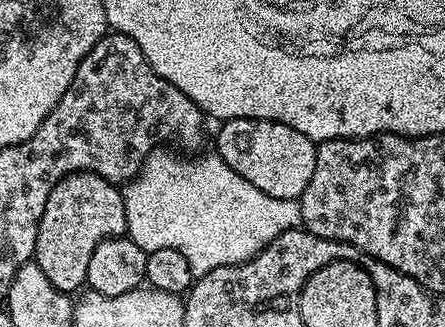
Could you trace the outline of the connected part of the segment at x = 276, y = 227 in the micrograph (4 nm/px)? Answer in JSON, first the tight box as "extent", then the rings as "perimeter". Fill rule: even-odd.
{"extent":[123,152,301,275],"perimeter":[[[153,152],[140,172],[123,186],[127,236],[146,251],[174,247],[182,251],[193,274],[203,275],[223,265],[243,265],[274,239],[301,224],[300,202],[274,199],[258,191],[215,155],[183,161]]]}

